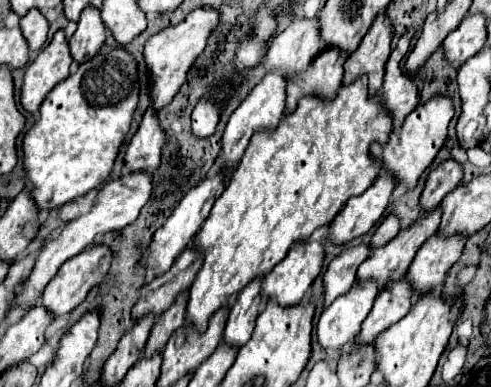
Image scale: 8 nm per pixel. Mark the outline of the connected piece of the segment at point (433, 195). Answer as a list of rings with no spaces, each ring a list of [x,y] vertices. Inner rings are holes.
[[[454,160],[442,162],[434,168],[426,180],[426,188],[420,196],[420,206],[424,210],[434,210],[446,194],[450,194],[462,180],[462,168]]]

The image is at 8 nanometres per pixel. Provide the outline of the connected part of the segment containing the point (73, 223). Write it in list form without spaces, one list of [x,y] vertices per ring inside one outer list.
[[[130,172],[130,174],[120,176],[118,180],[106,182],[106,184],[100,188],[100,196],[98,196],[96,206],[94,206],[88,214],[84,214],[84,216],[80,216],[80,218],[76,218],[76,220],[70,220],[70,222],[64,226],[64,230],[60,232],[58,238],[52,238],[50,242],[46,242],[46,244],[42,246],[42,252],[40,252],[40,256],[38,256],[38,260],[36,260],[36,266],[34,266],[30,278],[26,280],[22,292],[18,294],[16,304],[18,304],[18,306],[26,306],[26,308],[34,306],[34,304],[36,304],[36,298],[40,296],[40,292],[44,290],[44,286],[54,278],[54,274],[58,272],[58,268],[60,268],[66,260],[70,260],[72,256],[80,254],[84,248],[92,246],[98,236],[102,236],[102,234],[106,234],[106,232],[112,232],[112,230],[122,230],[124,226],[132,224],[132,222],[138,218],[142,206],[150,200],[152,188],[154,188],[154,178],[152,178],[150,172]]]

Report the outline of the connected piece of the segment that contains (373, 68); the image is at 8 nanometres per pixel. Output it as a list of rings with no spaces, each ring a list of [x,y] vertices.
[[[380,14],[364,40],[360,42],[358,50],[348,56],[344,62],[344,86],[356,82],[358,78],[368,78],[368,94],[374,96],[380,90],[384,66],[390,56],[390,42],[392,42],[392,28],[384,22],[384,14]]]

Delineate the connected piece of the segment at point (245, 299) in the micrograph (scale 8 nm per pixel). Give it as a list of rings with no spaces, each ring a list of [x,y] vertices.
[[[254,280],[254,284],[248,284],[246,290],[242,290],[230,308],[224,338],[222,342],[240,350],[252,336],[256,316],[262,308],[262,296],[260,296],[260,280]]]

